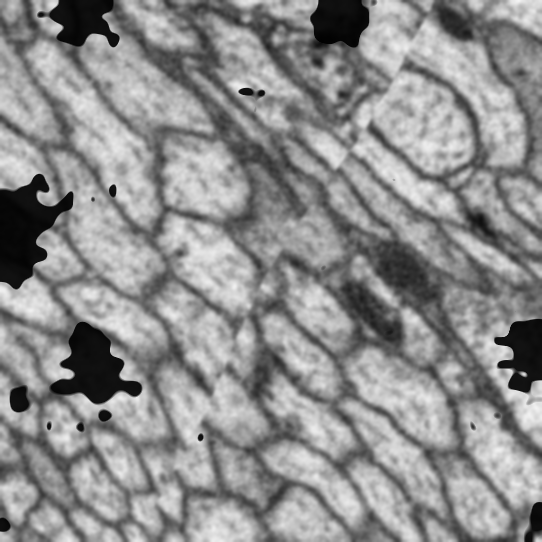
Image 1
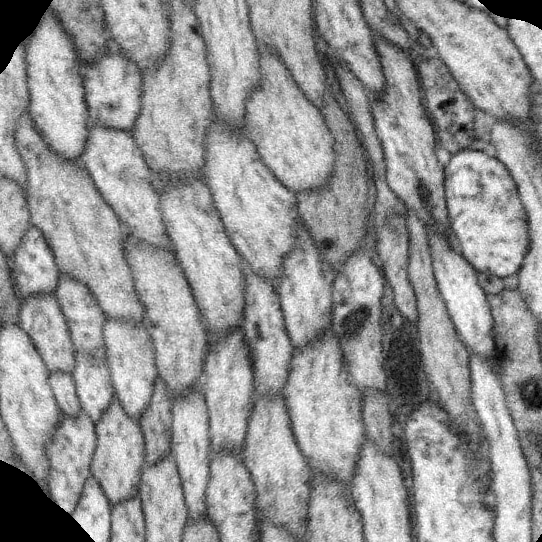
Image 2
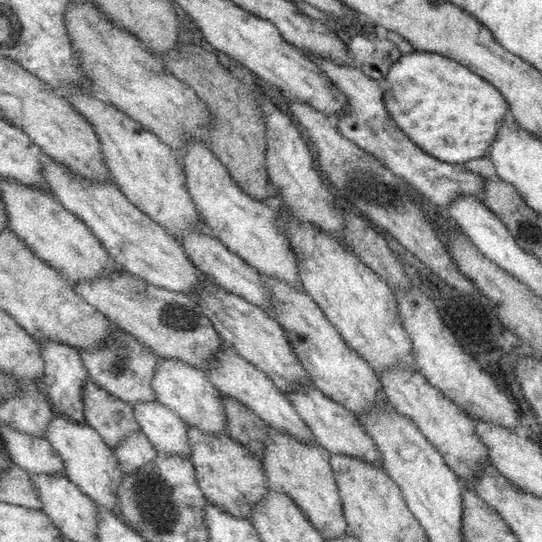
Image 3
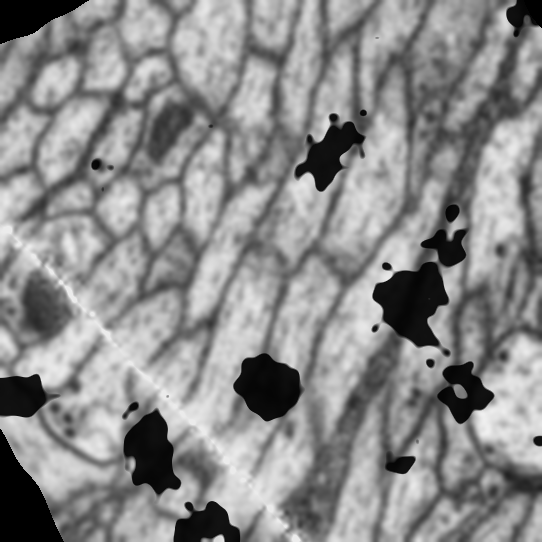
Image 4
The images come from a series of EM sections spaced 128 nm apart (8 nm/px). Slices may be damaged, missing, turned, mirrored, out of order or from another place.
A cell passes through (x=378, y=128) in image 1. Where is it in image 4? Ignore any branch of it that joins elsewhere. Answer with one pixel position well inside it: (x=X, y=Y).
(x=525, y=404)

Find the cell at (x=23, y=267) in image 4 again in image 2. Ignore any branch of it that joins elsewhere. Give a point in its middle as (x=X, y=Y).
(x=70, y=458)

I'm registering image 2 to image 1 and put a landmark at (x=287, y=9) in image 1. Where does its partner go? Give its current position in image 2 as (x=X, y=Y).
(x=445, y=47)

